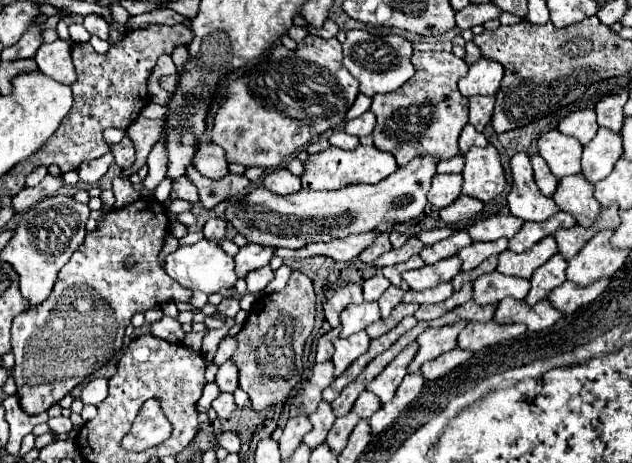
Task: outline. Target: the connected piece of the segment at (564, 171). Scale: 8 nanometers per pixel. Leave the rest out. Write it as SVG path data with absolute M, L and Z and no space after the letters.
M552 129L544 133L536 141L540 155L546 159L550 171L560 179L566 175L580 173L580 155L582 155L582 143L578 143L574 137L560 133L558 129Z

